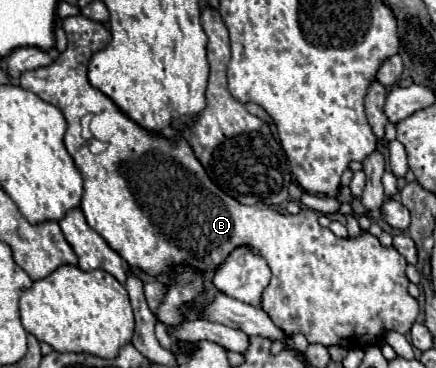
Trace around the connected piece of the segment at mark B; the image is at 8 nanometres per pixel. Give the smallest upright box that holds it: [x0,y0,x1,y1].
[20,16,420,348]

